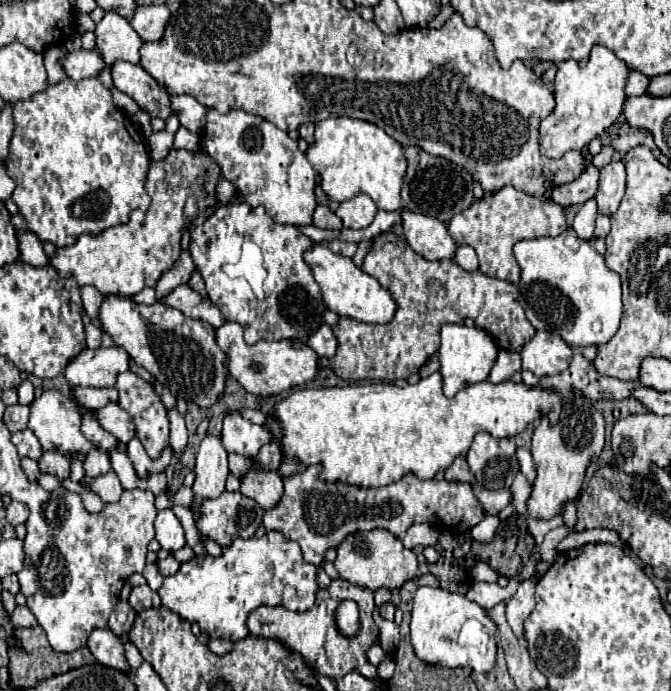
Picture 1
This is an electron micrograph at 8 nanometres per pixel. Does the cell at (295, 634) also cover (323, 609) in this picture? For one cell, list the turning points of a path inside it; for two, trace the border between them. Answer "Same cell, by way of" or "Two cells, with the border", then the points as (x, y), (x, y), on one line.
Same cell, by way of (315, 625)

